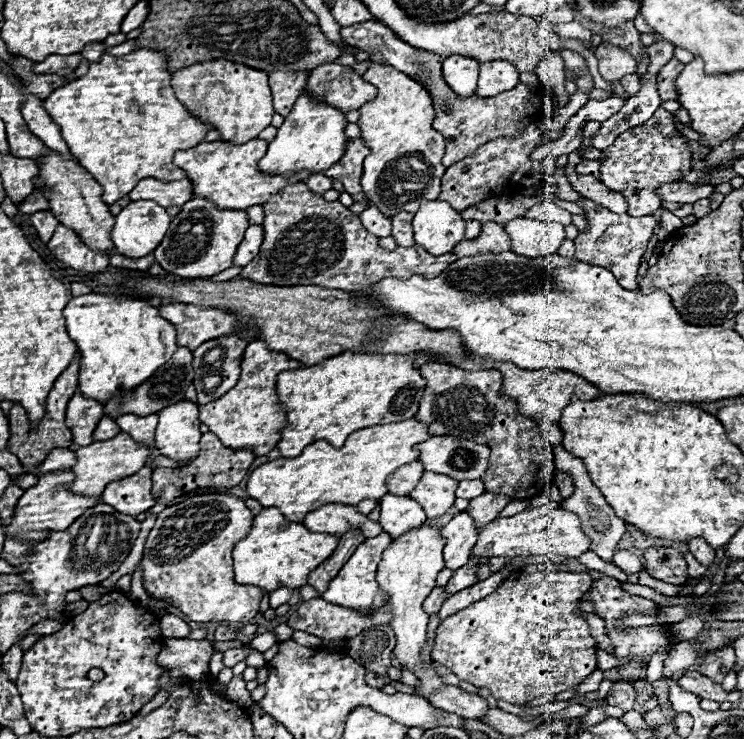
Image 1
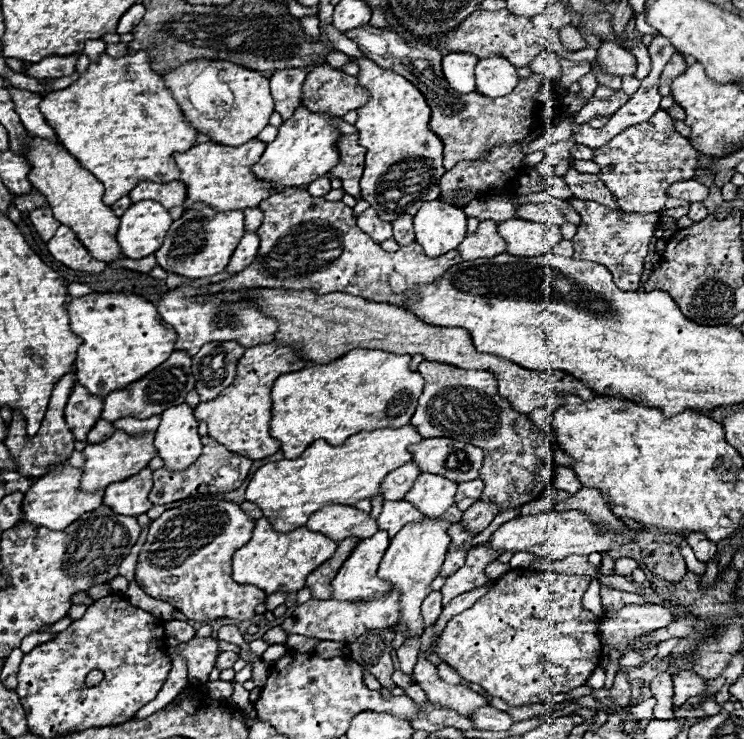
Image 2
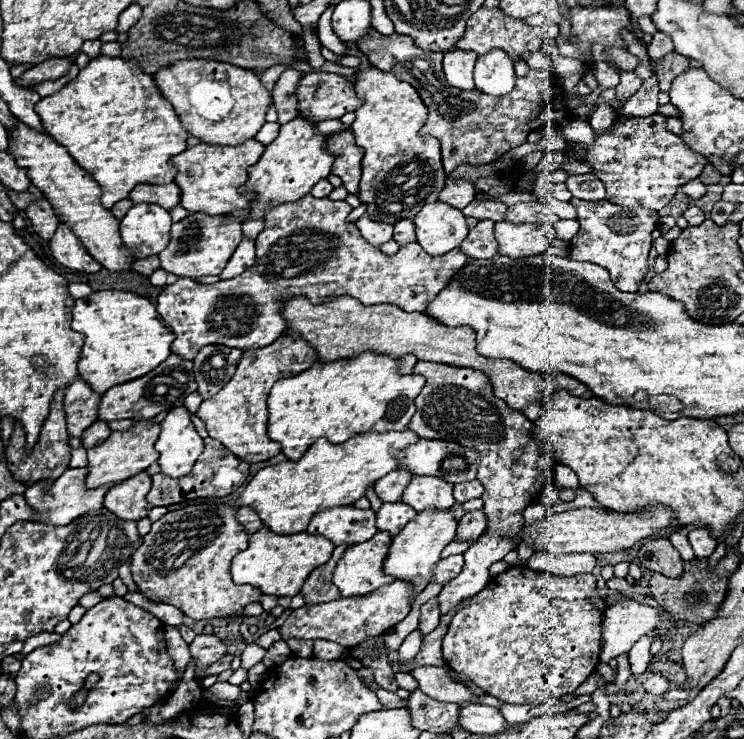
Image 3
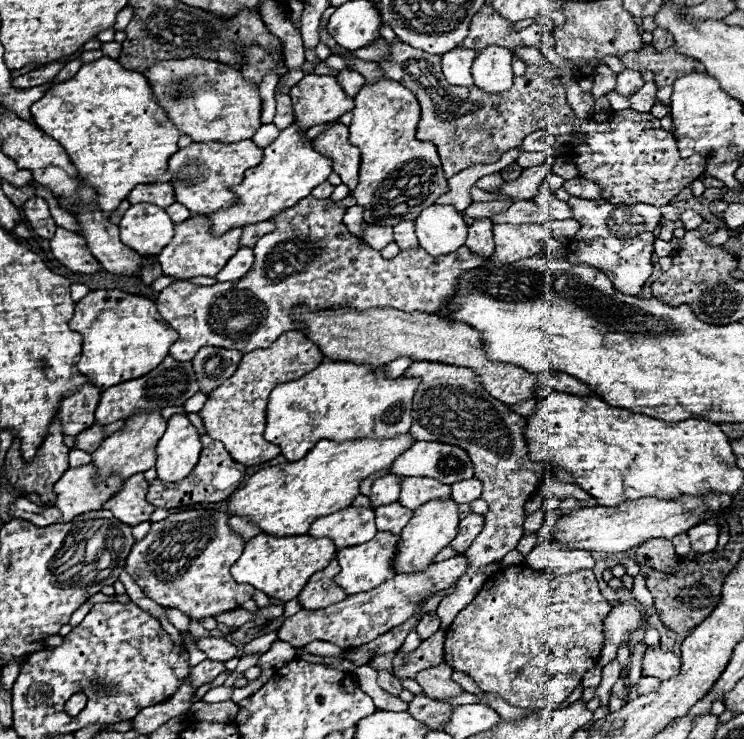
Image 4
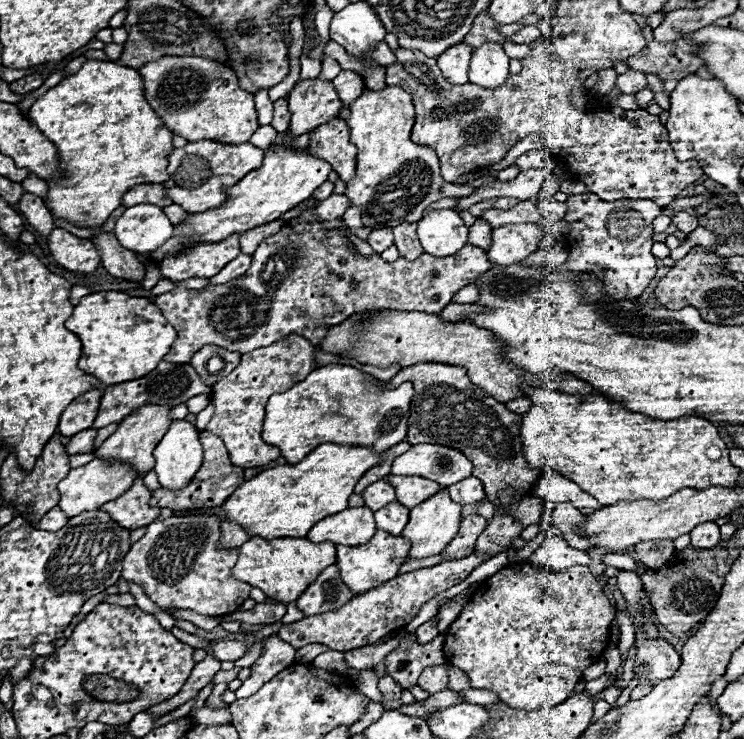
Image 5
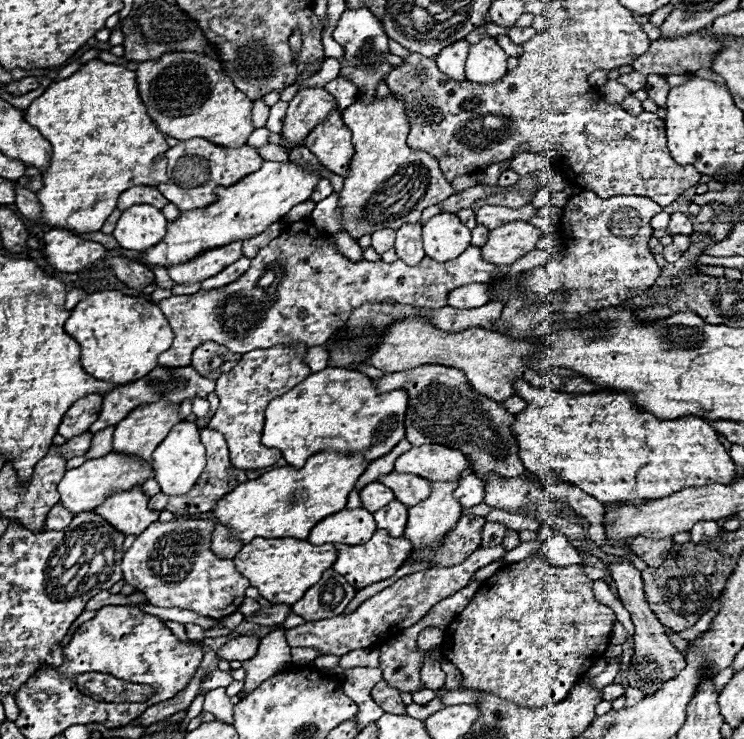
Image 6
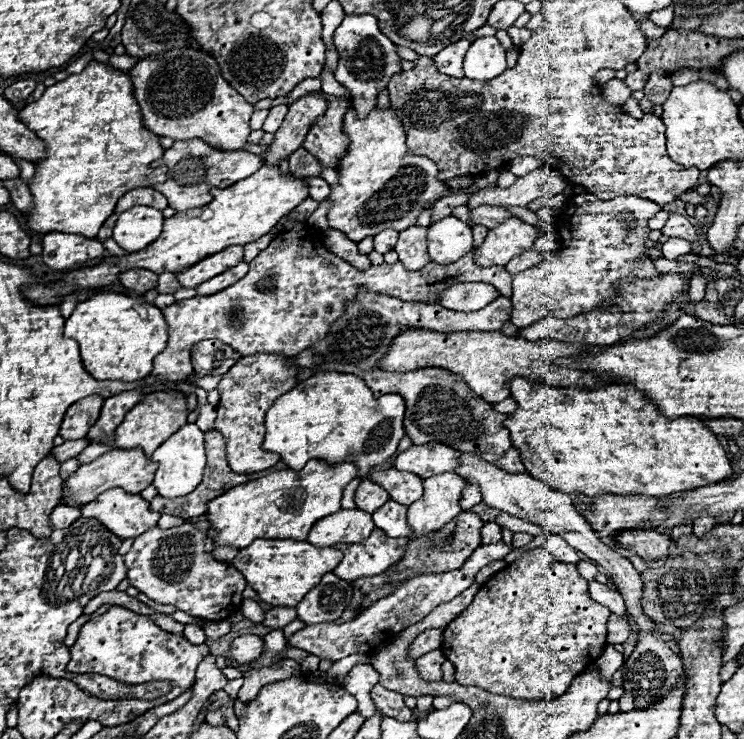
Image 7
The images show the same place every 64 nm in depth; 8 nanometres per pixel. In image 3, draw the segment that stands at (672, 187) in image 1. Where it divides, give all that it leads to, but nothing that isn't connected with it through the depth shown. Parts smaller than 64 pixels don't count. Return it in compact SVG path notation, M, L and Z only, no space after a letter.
M696 178L696 180L688 182L688 184L684 184L678 192L684 192L684 194L686 194L686 196L690 196L692 200L698 200L698 198L702 198L702 196L706 194L706 186Z

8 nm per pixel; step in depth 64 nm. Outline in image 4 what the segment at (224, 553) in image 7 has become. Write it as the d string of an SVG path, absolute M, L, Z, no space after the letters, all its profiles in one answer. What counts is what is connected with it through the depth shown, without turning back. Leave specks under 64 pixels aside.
M232 516L230 518L230 528L232 532L236 532L242 540L250 540L254 538L256 534L260 534L260 530L256 526L252 526L246 518L238 518L238 516Z

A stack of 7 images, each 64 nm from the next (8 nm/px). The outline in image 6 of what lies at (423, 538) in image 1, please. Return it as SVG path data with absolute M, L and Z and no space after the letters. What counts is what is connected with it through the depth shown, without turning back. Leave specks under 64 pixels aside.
M430 482L432 494L428 500L408 508L408 524L404 536L416 546L416 550L426 548L430 542L442 540L448 530L452 530L462 516L460 504L456 504L452 492L456 482Z

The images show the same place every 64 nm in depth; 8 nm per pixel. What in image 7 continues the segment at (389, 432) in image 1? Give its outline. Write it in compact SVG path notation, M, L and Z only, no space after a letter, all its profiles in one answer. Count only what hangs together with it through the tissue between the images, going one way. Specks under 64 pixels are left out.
M308 460L308 464L300 472L272 472L264 478L230 488L216 500L208 502L206 518L210 522L210 528L218 532L214 544L234 546L240 550L258 538L306 540L316 520L340 510L342 490L352 478L356 478L354 464L340 464L332 468L322 460Z

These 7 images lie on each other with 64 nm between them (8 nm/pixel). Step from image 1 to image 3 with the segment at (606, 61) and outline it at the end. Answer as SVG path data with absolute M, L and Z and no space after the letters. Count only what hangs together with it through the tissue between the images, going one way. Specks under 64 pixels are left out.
M610 48L606 50L606 56L612 60L612 64L616 64L622 72L630 72L630 70L636 70L640 60L638 56L630 54L628 50L622 50L622 48Z

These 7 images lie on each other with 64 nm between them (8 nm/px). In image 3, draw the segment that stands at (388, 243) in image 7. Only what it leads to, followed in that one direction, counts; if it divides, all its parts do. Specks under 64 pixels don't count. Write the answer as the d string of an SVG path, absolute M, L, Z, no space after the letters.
M362 216L356 222L360 234L364 236L364 240L368 240L372 246L380 248L382 244L386 244L388 240L392 240L392 224L384 224L384 222L372 222L368 216Z

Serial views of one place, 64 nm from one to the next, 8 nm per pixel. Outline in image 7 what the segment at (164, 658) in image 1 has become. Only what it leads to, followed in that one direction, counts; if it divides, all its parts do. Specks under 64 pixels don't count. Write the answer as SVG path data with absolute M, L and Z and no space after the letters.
M244 634L232 642L230 656L240 664L250 664L264 654L264 640L256 634Z

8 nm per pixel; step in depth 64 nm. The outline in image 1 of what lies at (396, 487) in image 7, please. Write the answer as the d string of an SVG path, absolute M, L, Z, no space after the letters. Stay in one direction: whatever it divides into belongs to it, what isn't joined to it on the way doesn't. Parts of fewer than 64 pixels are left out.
M424 472L416 488L408 494L412 500L416 500L428 518L442 516L448 508L454 506L454 492L456 492L456 480L444 474Z

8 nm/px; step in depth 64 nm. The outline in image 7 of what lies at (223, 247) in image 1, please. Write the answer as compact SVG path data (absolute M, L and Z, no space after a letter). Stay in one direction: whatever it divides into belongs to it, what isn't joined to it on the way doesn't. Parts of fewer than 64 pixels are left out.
M232 246L232 248L226 248L224 252L218 252L218 254L212 254L204 260L200 260L198 264L190 266L188 270L176 274L178 276L178 282L184 286L184 288L196 288L196 284L202 284L204 280L210 280L212 276L218 276L220 272L240 264L244 252L242 252L242 246Z

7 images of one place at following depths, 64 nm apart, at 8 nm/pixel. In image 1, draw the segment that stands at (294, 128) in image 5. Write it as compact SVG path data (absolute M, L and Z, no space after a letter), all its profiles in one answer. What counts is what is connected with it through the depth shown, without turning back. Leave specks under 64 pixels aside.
M324 64L314 68L306 84L308 96L314 100L324 100L324 104L336 104L336 108L358 110L376 96L376 88L362 80L360 74L352 72L348 66Z

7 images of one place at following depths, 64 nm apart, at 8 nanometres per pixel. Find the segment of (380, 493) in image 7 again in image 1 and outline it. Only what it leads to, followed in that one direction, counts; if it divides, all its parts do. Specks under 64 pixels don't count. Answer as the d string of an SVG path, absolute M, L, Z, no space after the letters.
M414 460L412 464L404 464L404 468L398 468L388 478L388 494L408 496L408 492L412 492L412 488L418 484L422 474L424 474L424 468L420 460Z

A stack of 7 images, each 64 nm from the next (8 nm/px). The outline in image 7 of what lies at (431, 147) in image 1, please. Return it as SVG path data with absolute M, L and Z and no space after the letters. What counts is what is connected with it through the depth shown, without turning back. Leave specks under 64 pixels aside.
M348 110L344 116L342 132L348 136L348 150L338 162L338 184L332 186L332 192L328 194L328 200L332 202L328 210L328 224L332 230L340 230L348 236L352 242L360 242L366 236L374 236L376 232L382 232L384 228L408 228L408 224L414 224L420 210L438 198L442 192L448 190L440 180L436 180L438 168L432 164L432 160L424 156L408 156L406 154L406 132L400 124L400 120L394 116L392 110L372 110L364 120L354 118L354 110Z

